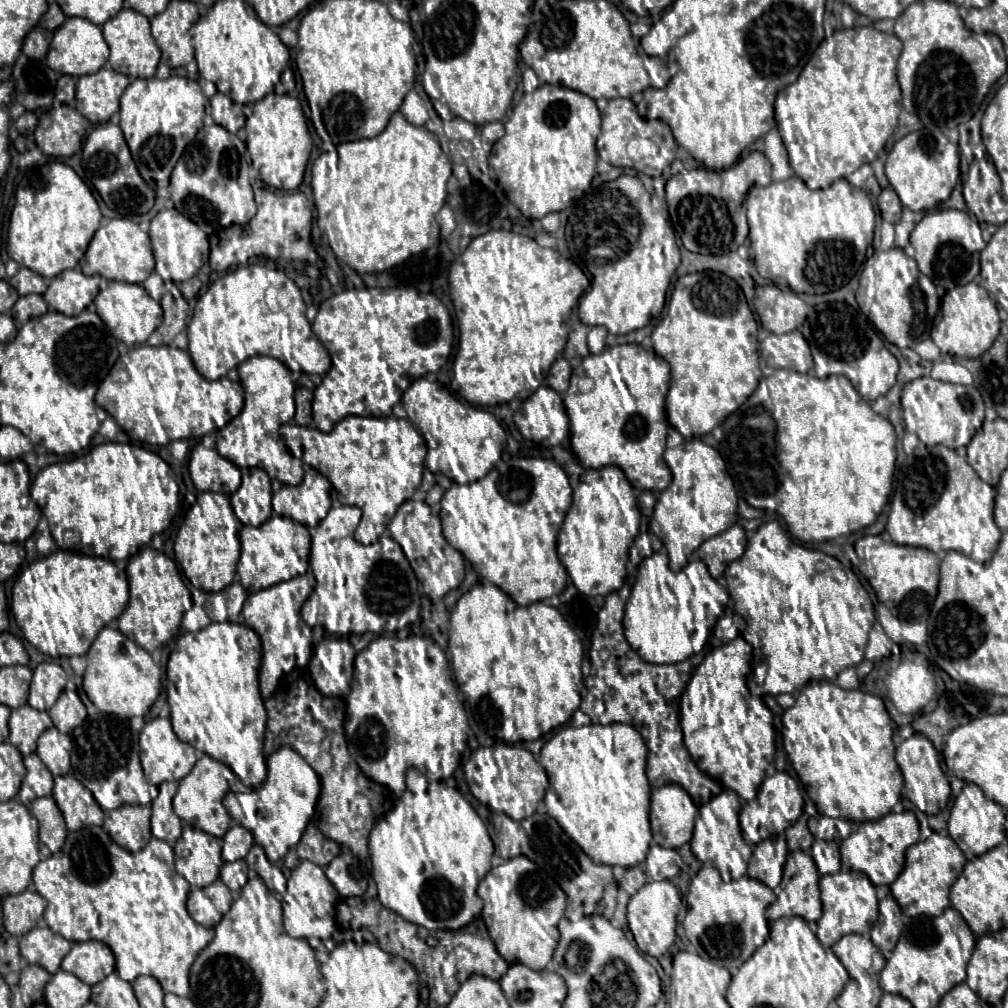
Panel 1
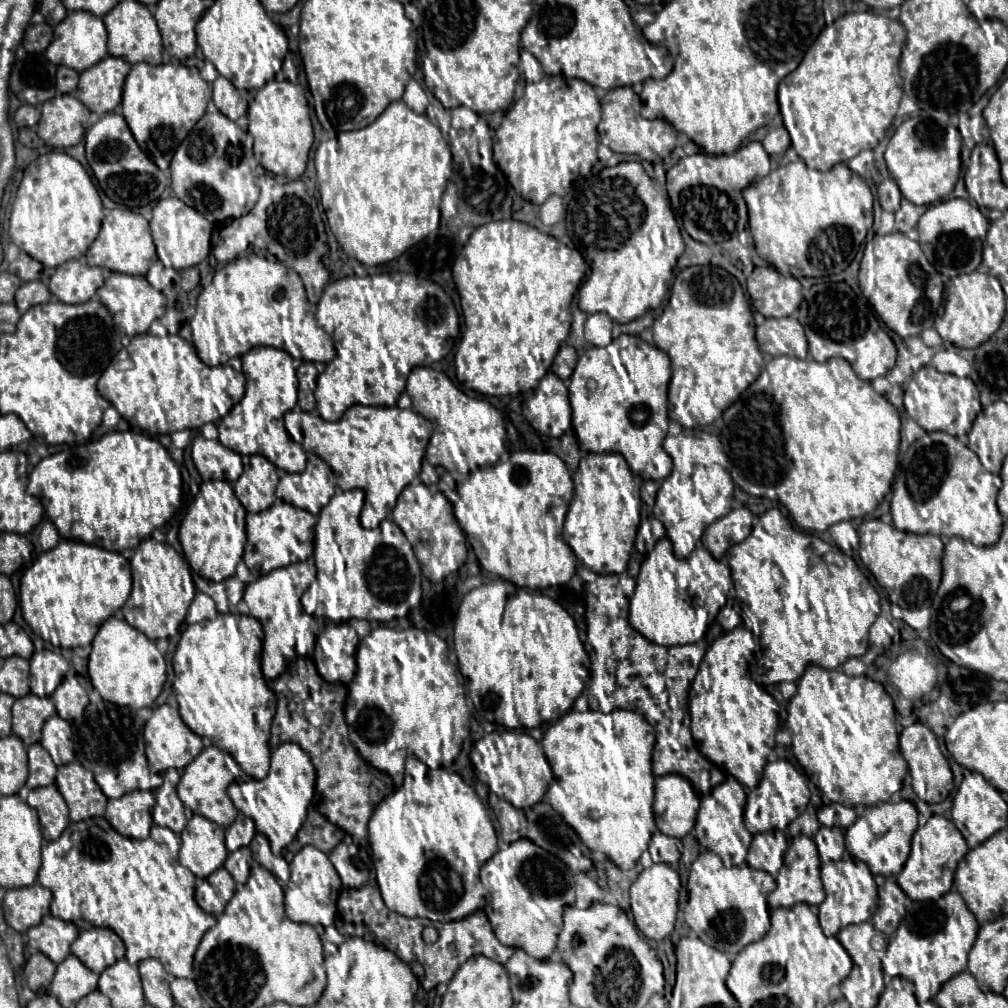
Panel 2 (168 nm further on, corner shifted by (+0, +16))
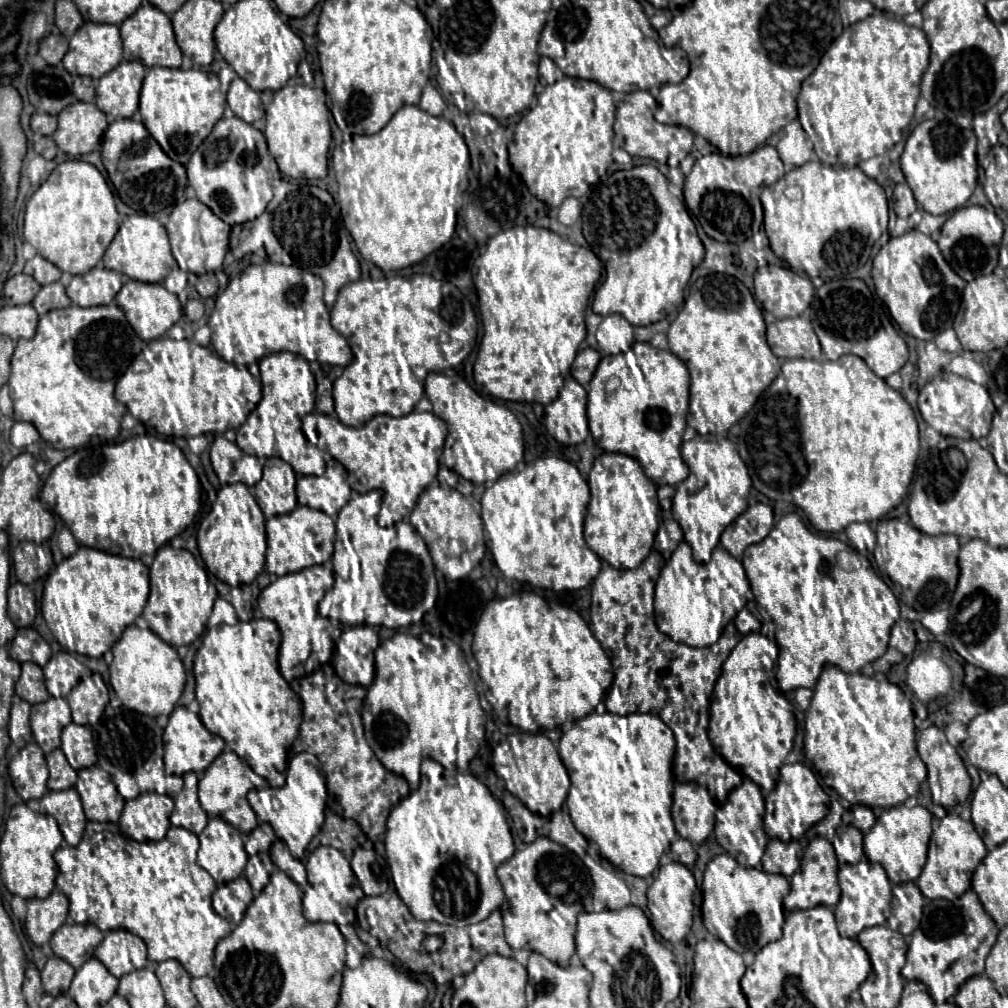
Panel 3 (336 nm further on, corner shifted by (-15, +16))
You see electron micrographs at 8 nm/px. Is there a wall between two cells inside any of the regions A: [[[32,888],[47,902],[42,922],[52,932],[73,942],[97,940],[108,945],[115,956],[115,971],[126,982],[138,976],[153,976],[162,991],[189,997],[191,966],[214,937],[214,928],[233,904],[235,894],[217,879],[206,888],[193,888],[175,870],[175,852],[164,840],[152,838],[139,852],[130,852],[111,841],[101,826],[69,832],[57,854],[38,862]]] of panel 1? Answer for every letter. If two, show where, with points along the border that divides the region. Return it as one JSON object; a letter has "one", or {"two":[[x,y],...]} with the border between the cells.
{"A":{"two":[[191,887],[186,898],[187,912],[200,924],[212,929]]}}

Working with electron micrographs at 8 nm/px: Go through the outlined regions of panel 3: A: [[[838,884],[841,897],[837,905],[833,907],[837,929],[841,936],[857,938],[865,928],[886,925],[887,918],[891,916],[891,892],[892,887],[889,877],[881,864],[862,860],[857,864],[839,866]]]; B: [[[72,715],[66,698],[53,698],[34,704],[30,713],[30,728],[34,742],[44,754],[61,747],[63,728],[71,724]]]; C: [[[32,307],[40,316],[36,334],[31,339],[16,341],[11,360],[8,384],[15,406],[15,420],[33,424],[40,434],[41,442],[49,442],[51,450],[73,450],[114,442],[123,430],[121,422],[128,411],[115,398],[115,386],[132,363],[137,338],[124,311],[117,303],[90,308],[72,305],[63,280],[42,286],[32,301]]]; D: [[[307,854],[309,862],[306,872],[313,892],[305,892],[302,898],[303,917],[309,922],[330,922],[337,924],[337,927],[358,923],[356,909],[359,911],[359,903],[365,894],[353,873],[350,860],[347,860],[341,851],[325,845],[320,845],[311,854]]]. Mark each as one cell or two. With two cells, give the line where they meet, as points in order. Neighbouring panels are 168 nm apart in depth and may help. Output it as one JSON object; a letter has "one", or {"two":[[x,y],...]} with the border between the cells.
{"A":"one","B":"one","C":{"two":[[71,305],[66,308],[51,309],[40,317]]},"D":"one"}

